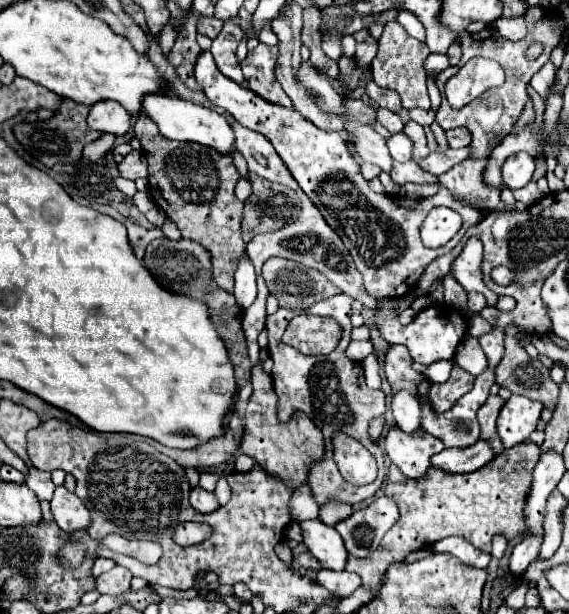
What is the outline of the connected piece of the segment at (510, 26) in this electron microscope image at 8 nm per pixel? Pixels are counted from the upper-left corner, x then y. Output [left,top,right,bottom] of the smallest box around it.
[493,16,527,40]

